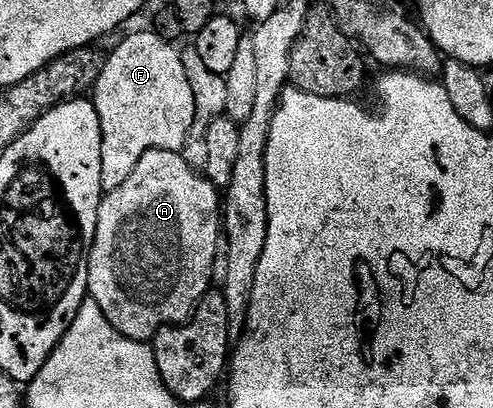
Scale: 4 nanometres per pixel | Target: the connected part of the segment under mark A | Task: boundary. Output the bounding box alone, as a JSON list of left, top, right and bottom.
[88,151,221,343]

